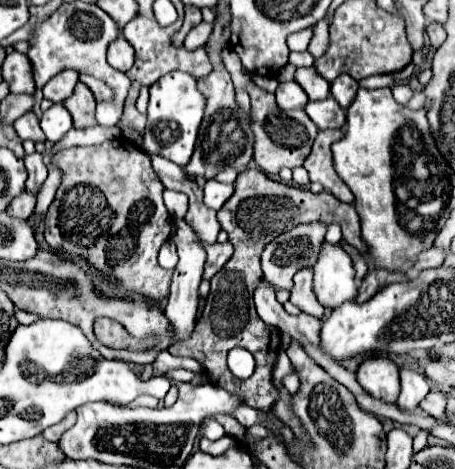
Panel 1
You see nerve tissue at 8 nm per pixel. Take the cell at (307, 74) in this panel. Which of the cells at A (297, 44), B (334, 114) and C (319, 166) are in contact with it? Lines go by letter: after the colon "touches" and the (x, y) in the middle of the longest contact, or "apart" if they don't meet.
A: apart
B: touches (319, 100)
C: apart

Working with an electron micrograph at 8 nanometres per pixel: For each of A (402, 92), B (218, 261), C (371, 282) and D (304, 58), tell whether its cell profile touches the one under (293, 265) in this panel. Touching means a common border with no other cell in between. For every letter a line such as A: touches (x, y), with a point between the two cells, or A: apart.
A: apart
B: apart
C: apart
D: apart

